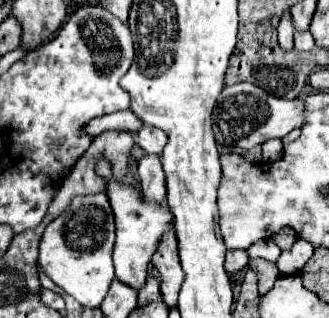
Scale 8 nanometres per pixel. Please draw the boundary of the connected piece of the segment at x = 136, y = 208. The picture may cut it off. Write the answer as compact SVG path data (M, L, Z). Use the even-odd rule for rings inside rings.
M99 162L97 174L109 178L107 186L107 196L115 214L115 226L117 226L117 240L115 240L115 252L113 252L113 262L115 262L115 276L119 282L131 286L133 290L141 290L143 282L147 280L147 268L151 262L153 252L157 250L159 238L167 230L167 224L173 222L173 216L169 214L169 208L161 204L149 204L137 194L137 190L129 184L119 184L111 178L111 170L107 162Z

